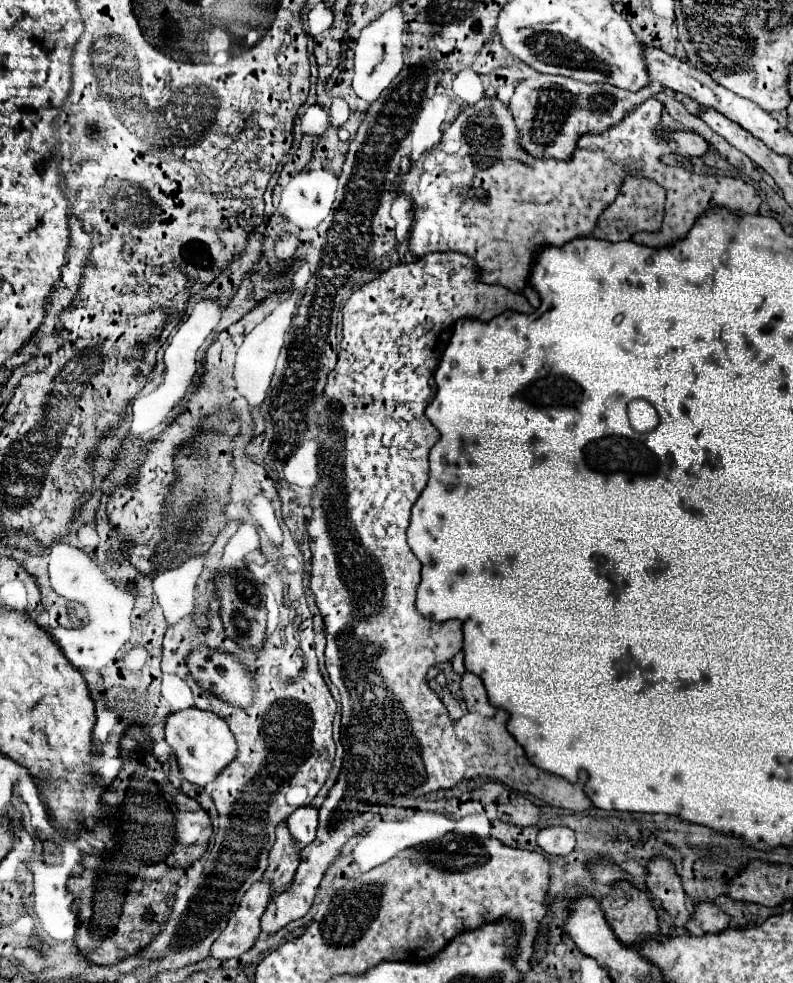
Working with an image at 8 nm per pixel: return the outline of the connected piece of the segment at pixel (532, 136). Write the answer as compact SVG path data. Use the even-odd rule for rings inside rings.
M542 73L536 79L526 79L516 87L510 99L510 109L520 129L520 143L524 149L536 157L568 159L576 149L580 135L588 131L600 133L610 125L616 125L624 117L624 111L660 91L662 85L656 83L650 83L648 89L632 93L628 89L616 89L614 85L588 85L582 81L570 81L568 77Z

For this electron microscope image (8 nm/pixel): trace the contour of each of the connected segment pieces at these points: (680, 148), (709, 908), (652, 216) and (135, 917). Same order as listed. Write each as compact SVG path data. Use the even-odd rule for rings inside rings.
M678 131L676 139L670 139L666 145L668 149L684 157L702 157L710 151L708 141L704 141L698 133L692 133L692 131Z
M700 901L700 903L696 903L692 921L694 921L702 931L706 931L706 933L718 933L718 931L722 931L722 929L728 927L730 917L728 917L724 911L720 911L714 903Z
M628 177L620 189L616 201L600 215L598 229L594 237L608 239L608 241L626 241L636 231L658 231L664 217L664 189L658 187L654 181Z
M130 723L126 727L126 733L120 739L120 759L122 759L122 769L102 795L102 807L106 809L106 817L90 827L90 835L100 835L100 831L110 831L114 835L118 849L116 851L104 849L94 853L82 851L80 855L84 871L68 879L68 891L74 893L78 905L76 945L80 953L94 965L114 965L124 961L126 957L140 953L140 949L146 945L144 941L138 939L136 933L136 925L144 925L142 915L150 909L158 923L166 921L168 899L172 889L178 885L180 877L184 877L184 871L204 855L212 835L212 823L208 813L194 799L178 793L168 781L162 763L152 753L152 743L148 741L146 727L138 723Z

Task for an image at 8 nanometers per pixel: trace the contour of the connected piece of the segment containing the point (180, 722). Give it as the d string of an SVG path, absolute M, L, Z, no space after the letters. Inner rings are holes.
M196 707L168 715L166 741L176 753L176 759L184 777L190 783L196 783L200 787L210 783L236 755L236 741L228 729L228 723L224 723L224 719L220 719L218 715Z

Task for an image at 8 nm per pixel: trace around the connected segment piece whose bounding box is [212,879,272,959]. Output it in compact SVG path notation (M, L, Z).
M260 879L246 891L240 907L230 917L226 929L212 945L212 957L216 959L238 957L256 943L256 937L260 935L260 917L268 905L270 893L272 881L268 879Z

